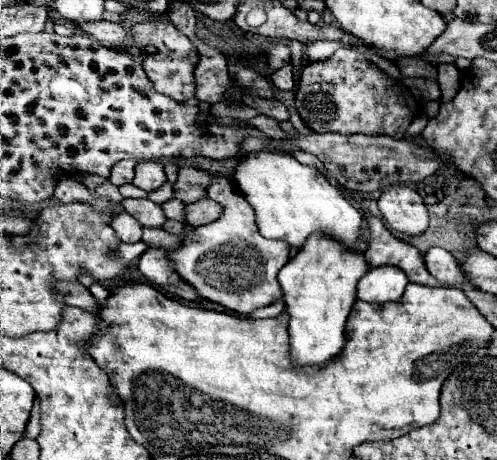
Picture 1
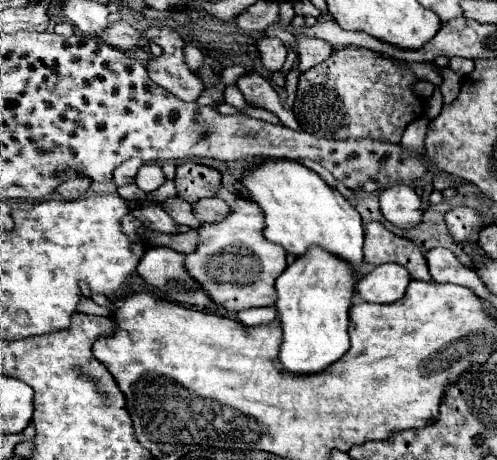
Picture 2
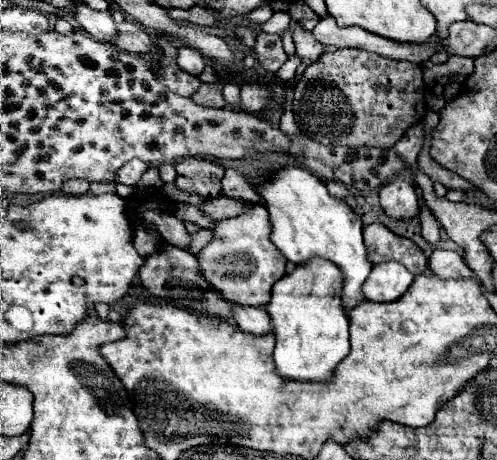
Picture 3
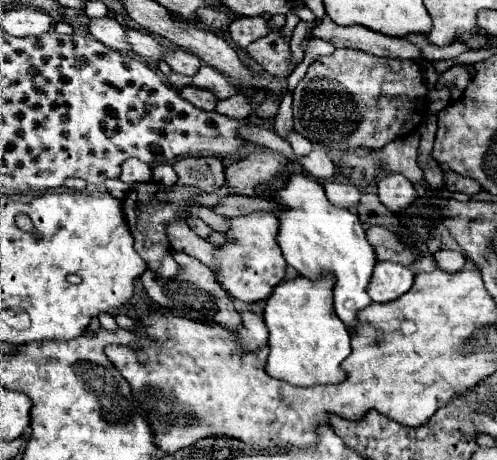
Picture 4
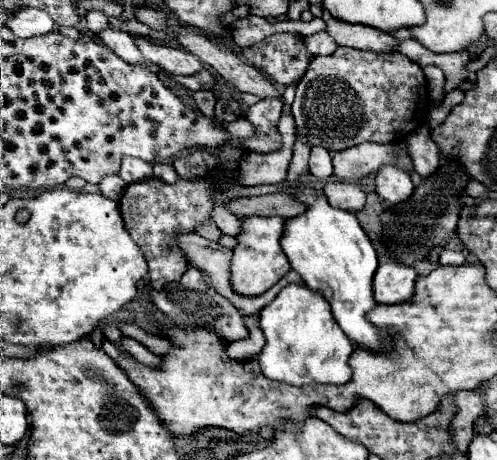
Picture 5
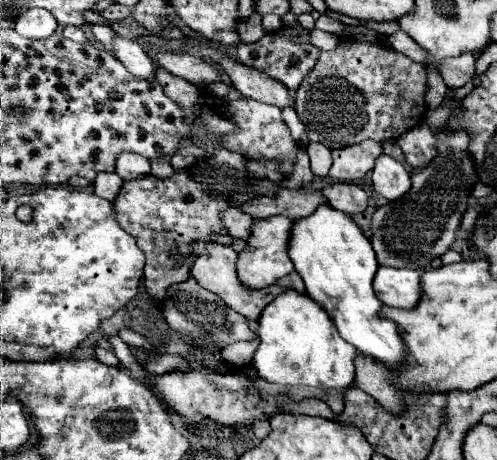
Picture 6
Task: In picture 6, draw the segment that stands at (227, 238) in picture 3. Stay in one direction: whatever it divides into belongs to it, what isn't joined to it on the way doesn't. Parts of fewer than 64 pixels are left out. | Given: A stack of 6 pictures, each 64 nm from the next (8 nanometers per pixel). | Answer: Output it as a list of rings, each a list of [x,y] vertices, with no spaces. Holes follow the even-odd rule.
[[[272,216],[266,220],[256,220],[252,226],[252,236],[248,238],[248,248],[238,254],[238,276],[248,288],[266,288],[292,272],[292,260],[288,256],[288,242],[294,220],[286,216]]]

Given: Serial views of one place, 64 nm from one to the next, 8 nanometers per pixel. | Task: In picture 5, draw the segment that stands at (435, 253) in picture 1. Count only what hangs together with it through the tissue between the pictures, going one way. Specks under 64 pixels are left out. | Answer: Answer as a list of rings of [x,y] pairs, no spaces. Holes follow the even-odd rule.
[[[442,250],[440,252],[440,264],[444,264],[444,266],[462,264],[462,262],[464,262],[464,256],[460,252],[454,252],[454,250]]]

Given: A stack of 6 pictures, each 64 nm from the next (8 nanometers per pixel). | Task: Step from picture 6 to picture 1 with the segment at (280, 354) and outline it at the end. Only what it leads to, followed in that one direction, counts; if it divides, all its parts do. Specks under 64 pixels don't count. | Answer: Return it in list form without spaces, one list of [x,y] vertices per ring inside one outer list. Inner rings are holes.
[[[310,236],[310,240],[302,246],[302,250],[280,270],[278,282],[282,288],[284,312],[288,314],[288,336],[290,336],[290,350],[288,358],[294,366],[320,366],[338,356],[346,346],[346,320],[356,300],[356,284],[366,274],[368,264],[362,254],[344,252],[340,244],[328,240],[324,236]]]

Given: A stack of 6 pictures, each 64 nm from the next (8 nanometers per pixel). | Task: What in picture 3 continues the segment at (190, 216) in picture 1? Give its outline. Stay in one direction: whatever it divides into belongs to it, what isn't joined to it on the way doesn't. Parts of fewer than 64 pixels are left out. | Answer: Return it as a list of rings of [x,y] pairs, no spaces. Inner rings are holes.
[[[228,196],[206,200],[200,206],[200,210],[204,214],[208,214],[210,218],[214,218],[214,220],[224,220],[224,218],[240,216],[246,208],[250,208],[250,204],[246,200],[236,200],[236,198],[228,198]]]

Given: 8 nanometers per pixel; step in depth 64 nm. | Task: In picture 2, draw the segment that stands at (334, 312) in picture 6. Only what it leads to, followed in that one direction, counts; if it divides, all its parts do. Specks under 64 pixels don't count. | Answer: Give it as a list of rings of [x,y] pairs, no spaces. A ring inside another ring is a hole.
[[[268,160],[248,170],[242,178],[242,184],[248,188],[252,200],[258,202],[264,212],[264,236],[270,242],[280,244],[286,254],[294,258],[302,256],[312,246],[320,246],[352,266],[354,284],[364,278],[364,274],[368,272],[368,264],[362,260],[364,230],[360,214],[338,190],[330,188],[314,170],[292,160]]]

